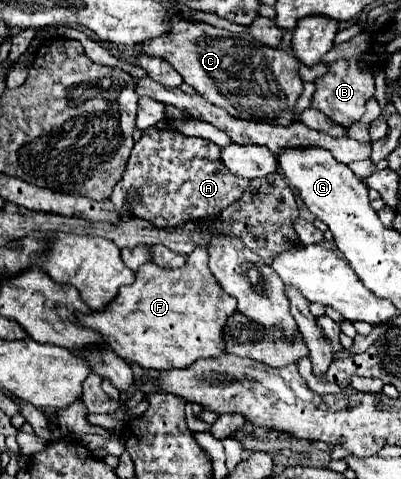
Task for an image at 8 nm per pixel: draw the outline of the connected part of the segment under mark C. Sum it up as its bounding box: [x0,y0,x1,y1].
[138,19,304,125]

